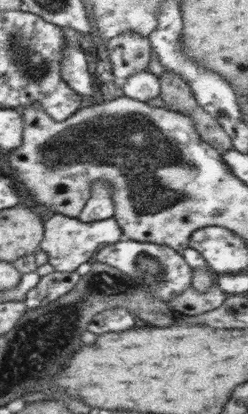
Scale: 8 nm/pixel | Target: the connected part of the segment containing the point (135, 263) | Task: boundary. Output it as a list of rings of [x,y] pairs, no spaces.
[[[130,239],[118,241],[102,247],[94,254],[91,261],[104,262],[104,264],[109,264],[131,276],[136,276],[145,285],[154,289],[156,296],[166,302],[170,301],[176,294],[184,291],[184,289],[190,287],[192,284],[193,269],[184,260],[181,253],[167,246],[138,242]]]

